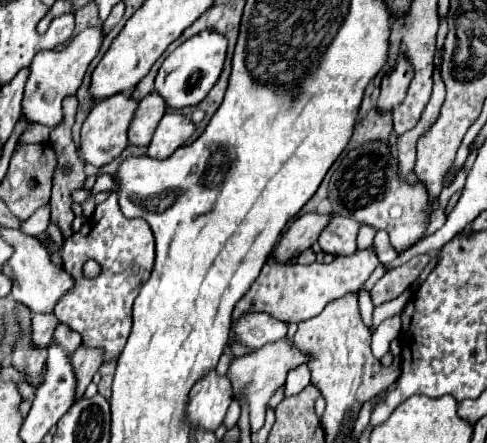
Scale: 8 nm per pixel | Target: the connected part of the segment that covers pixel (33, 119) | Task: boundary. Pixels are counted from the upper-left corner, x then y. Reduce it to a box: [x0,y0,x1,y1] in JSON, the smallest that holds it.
[21,26,103,128]

